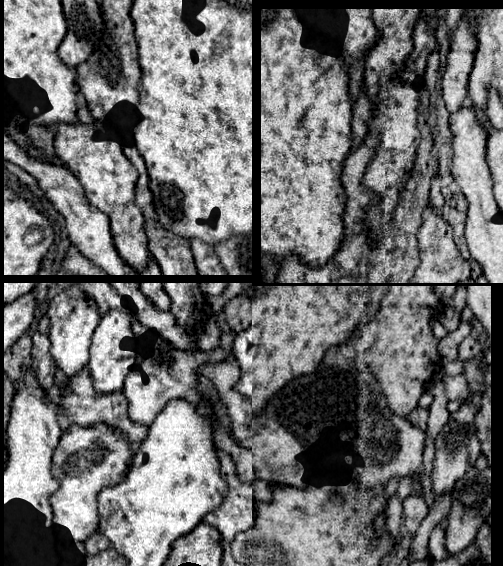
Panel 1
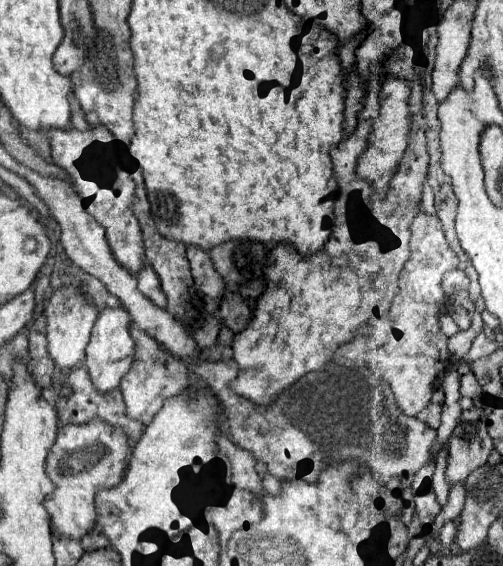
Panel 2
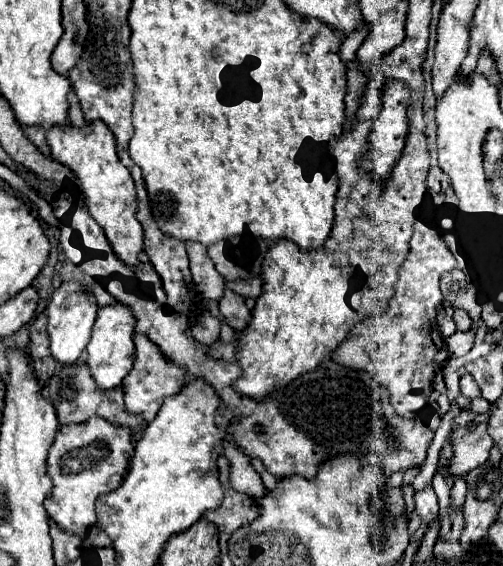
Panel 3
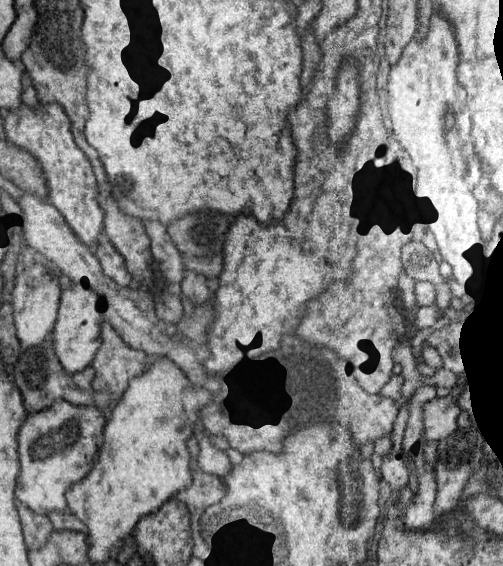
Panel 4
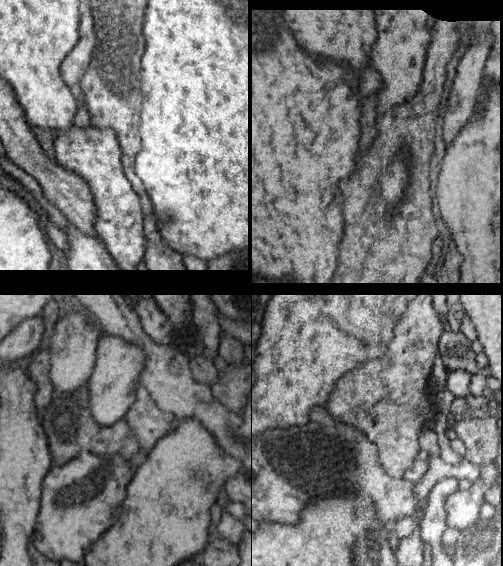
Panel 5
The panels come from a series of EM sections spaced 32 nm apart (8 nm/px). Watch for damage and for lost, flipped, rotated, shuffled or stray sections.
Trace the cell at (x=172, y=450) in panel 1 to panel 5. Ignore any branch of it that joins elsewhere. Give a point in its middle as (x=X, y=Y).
(x=166, y=519)

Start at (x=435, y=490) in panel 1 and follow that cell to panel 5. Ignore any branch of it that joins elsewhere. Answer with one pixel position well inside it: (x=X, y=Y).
(x=462, y=509)

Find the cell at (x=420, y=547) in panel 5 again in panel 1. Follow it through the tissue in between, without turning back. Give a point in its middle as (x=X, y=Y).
(x=415, y=508)

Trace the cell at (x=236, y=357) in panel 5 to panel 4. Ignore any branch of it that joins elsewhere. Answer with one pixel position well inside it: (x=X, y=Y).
(x=193, y=286)

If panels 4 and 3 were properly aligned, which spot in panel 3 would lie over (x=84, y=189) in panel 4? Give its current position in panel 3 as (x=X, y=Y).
(x=125, y=204)

